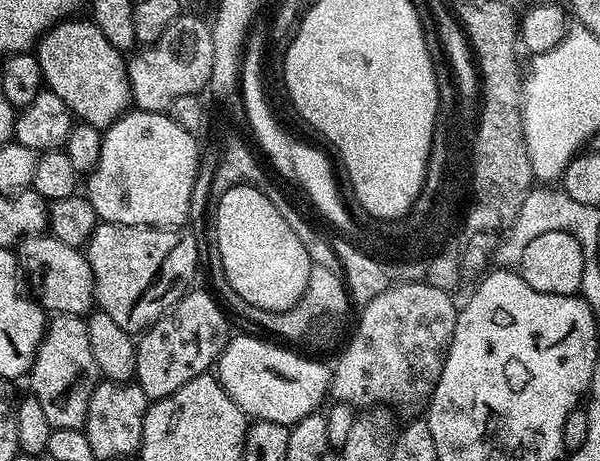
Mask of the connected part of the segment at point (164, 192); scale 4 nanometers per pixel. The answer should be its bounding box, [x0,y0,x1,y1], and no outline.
[87,110,198,228]

